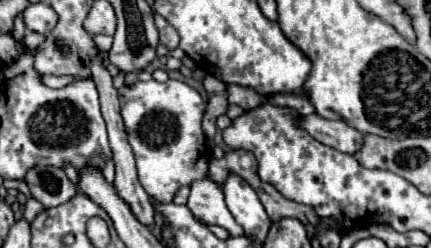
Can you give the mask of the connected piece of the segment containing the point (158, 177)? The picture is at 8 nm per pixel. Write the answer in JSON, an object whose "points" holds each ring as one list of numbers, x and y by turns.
{"points":[[151,79,147,83,137,81,133,87,121,87,119,95,123,99,121,113,123,113,125,129,129,135,129,145,133,147,133,153,135,153,139,181,151,197,155,197,161,203,171,203,171,199,179,187,191,185,191,181,207,175,209,149,205,143,207,141,205,133,201,129,205,103,193,87,189,87,183,81,175,81,175,79,169,79,167,83,159,83,155,79]]}

